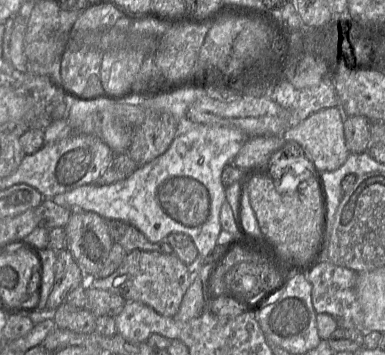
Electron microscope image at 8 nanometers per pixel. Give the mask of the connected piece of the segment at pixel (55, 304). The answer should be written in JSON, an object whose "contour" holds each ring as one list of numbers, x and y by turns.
{"contour":[[68,249,57,252,54,285,45,307,55,311,74,288,85,284,86,277]]}

